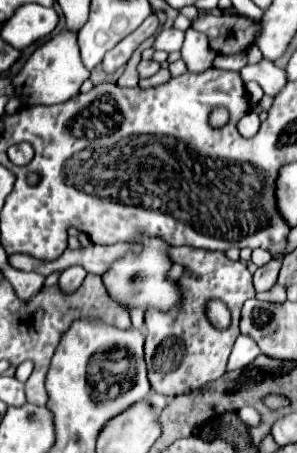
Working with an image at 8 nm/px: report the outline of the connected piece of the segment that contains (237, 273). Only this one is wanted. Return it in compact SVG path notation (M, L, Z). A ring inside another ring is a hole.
M178 246L170 248L170 256L174 262L186 266L184 276L178 280L184 292L184 304L172 308L170 312L146 312L146 366L148 380L154 392L174 398L178 394L188 394L212 380L218 380L226 374L228 356L232 352L232 344L236 342L240 308L248 298L256 296L252 274L238 260L230 260L224 252L204 252L204 248L188 248ZM210 300L222 300L230 314L230 326L220 330L206 320L206 304Z

